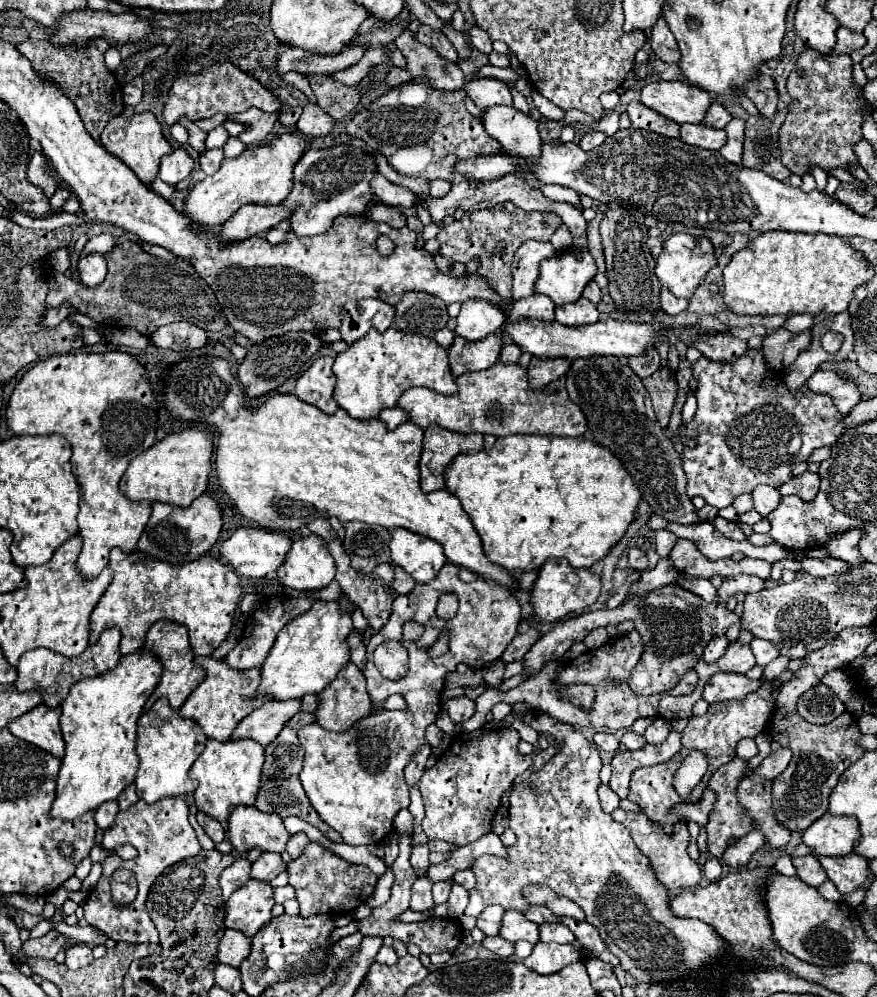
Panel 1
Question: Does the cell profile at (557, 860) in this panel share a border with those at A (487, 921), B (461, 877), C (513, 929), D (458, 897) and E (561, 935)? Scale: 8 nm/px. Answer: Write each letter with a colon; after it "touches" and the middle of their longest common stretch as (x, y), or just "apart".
A: touches (490, 905)
B: touches (476, 880)
C: touches (516, 910)
D: touches (468, 902)
E: apart

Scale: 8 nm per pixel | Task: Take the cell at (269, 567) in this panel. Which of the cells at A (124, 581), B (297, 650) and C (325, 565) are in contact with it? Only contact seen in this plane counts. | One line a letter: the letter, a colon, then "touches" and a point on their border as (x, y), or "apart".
A: touches (230, 567)
B: apart
C: touches (284, 557)

